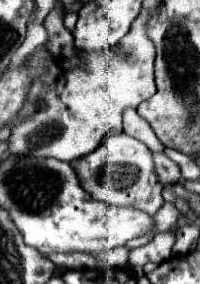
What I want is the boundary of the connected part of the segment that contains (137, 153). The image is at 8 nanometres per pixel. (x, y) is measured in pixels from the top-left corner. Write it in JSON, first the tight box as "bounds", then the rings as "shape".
{"bounds":[72,133,164,215],"shape":[[[126,133],[106,135],[102,145],[96,151],[72,161],[72,167],[78,173],[80,183],[88,193],[110,205],[136,207],[136,209],[146,211],[148,215],[154,215],[164,203],[162,193],[160,193],[162,185],[158,177],[154,175],[152,151],[144,143],[140,143],[138,139]]]}

